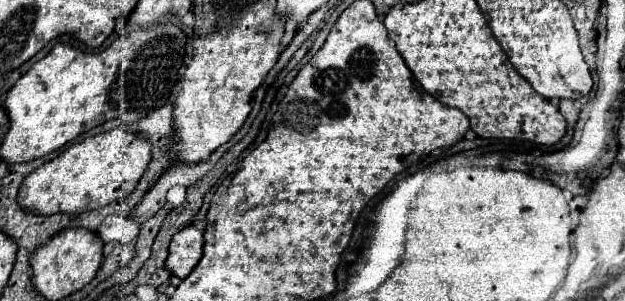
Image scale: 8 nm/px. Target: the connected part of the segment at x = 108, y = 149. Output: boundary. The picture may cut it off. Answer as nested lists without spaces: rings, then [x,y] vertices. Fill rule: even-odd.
[[[122,127],[86,137],[66,147],[58,157],[34,169],[24,177],[18,193],[18,203],[36,213],[70,213],[80,215],[114,199],[130,195],[146,171],[152,157],[152,143],[140,135]]]

